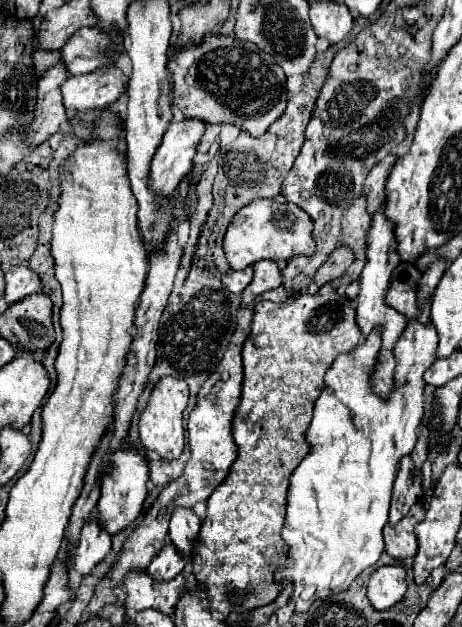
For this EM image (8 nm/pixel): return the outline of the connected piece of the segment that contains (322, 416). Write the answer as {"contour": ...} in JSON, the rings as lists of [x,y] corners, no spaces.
{"contour":[[[408,319],[406,329],[402,331],[398,343],[394,345],[394,389],[382,399],[372,391],[370,379],[380,361],[380,329],[374,329],[358,347],[350,353],[342,353],[334,359],[332,367],[324,377],[324,389],[314,403],[314,417],[306,431],[306,439],[310,445],[308,455],[296,467],[290,477],[288,497],[286,497],[286,521],[282,529],[282,539],[288,543],[288,563],[278,571],[276,579],[294,585],[292,601],[296,603],[296,611],[308,611],[308,607],[318,597],[328,597],[332,591],[338,593],[348,587],[358,571],[372,567],[382,551],[382,529],[388,523],[388,507],[392,495],[392,483],[400,465],[400,459],[412,453],[418,441],[418,429],[424,417],[424,371],[434,363],[438,347],[436,329],[430,323],[420,323],[416,319]]]}

